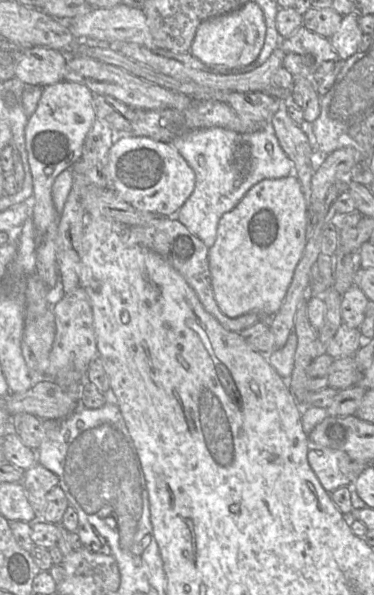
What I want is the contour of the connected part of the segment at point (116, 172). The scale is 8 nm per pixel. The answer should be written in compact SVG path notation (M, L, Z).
M118 135L109 150L108 188L141 210L159 216L175 216L194 191L196 175L171 143L149 137Z

